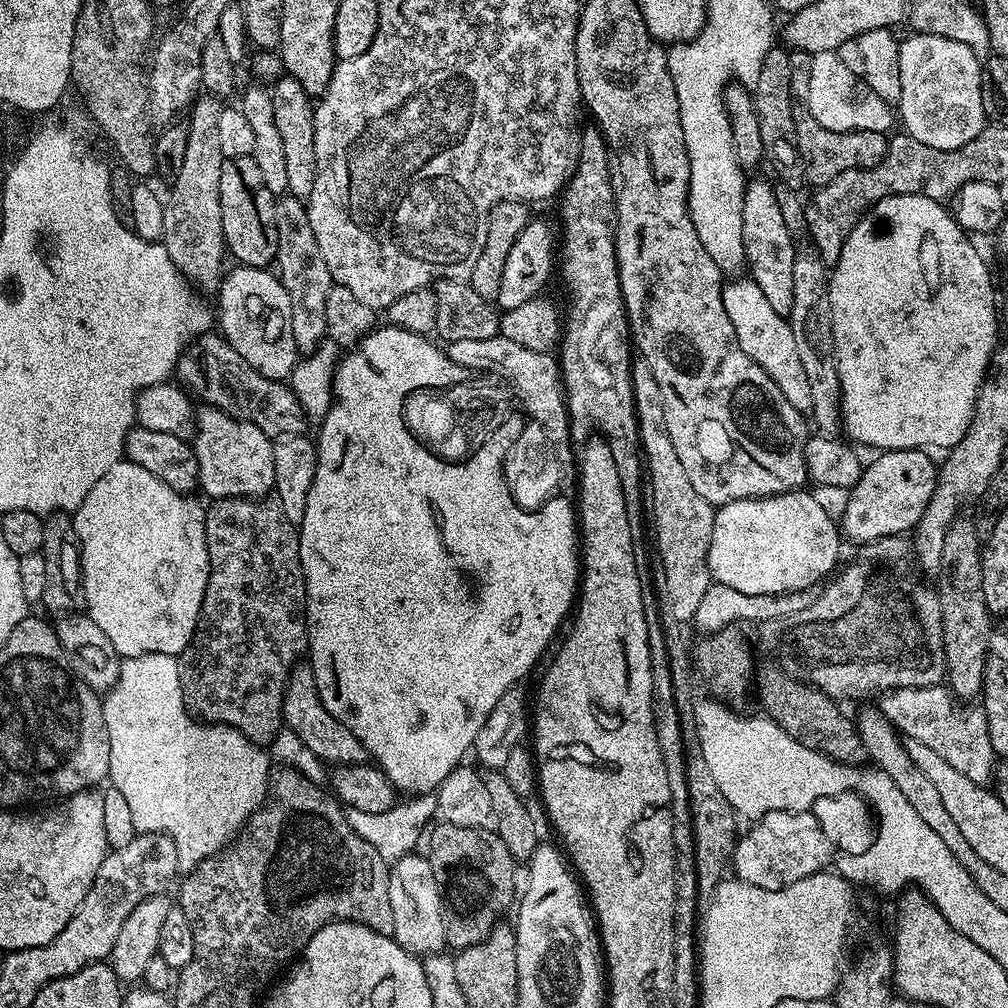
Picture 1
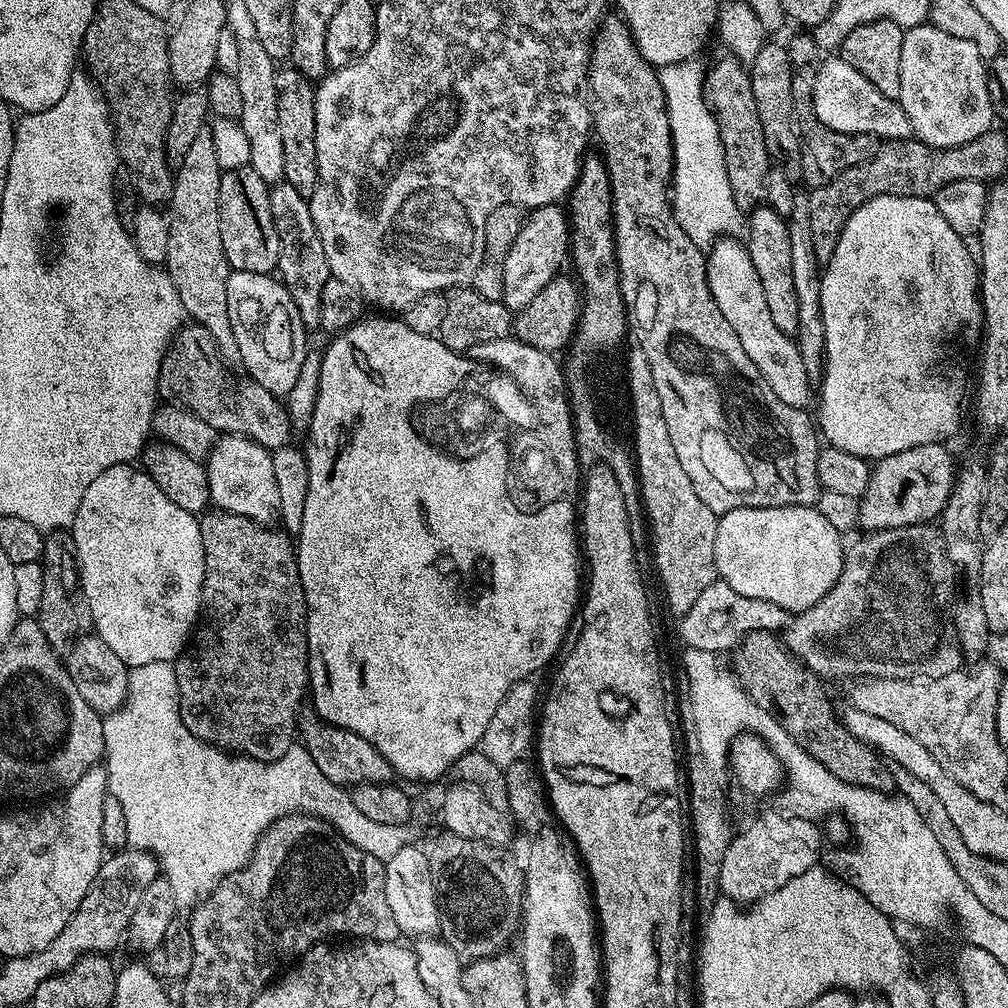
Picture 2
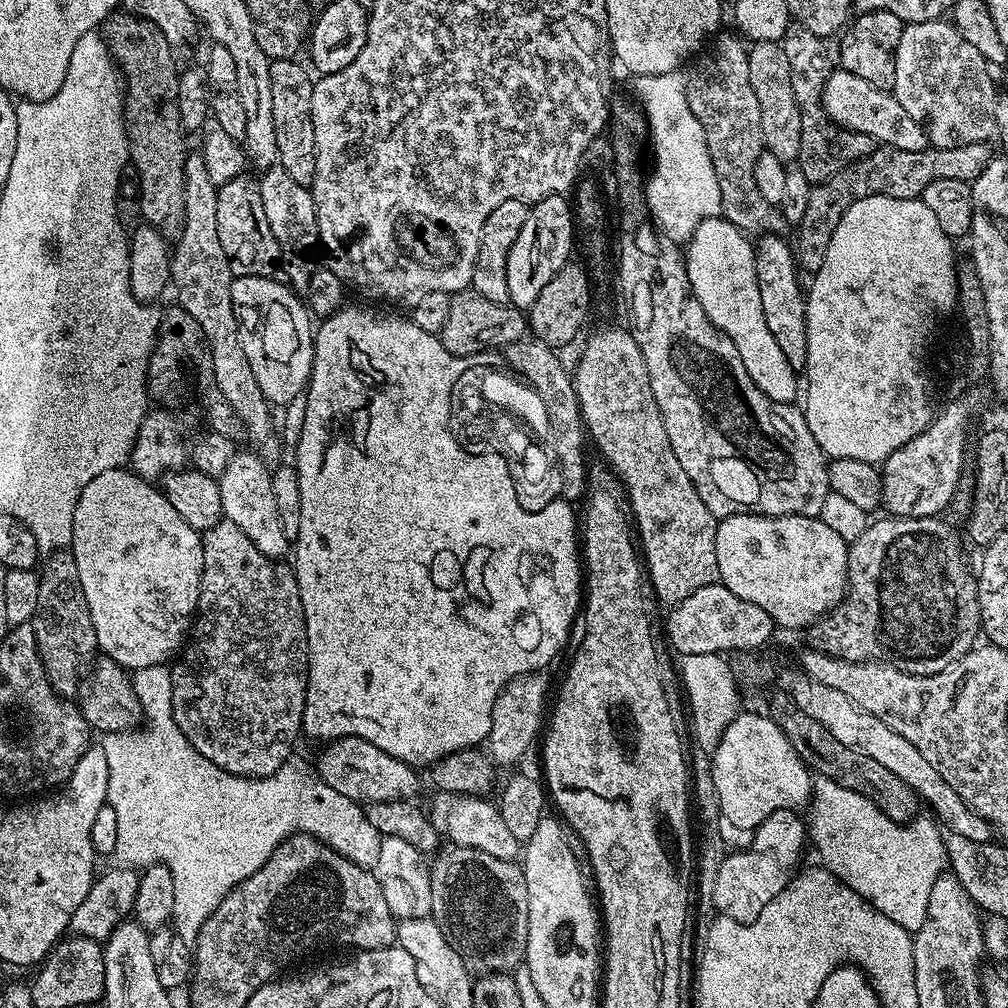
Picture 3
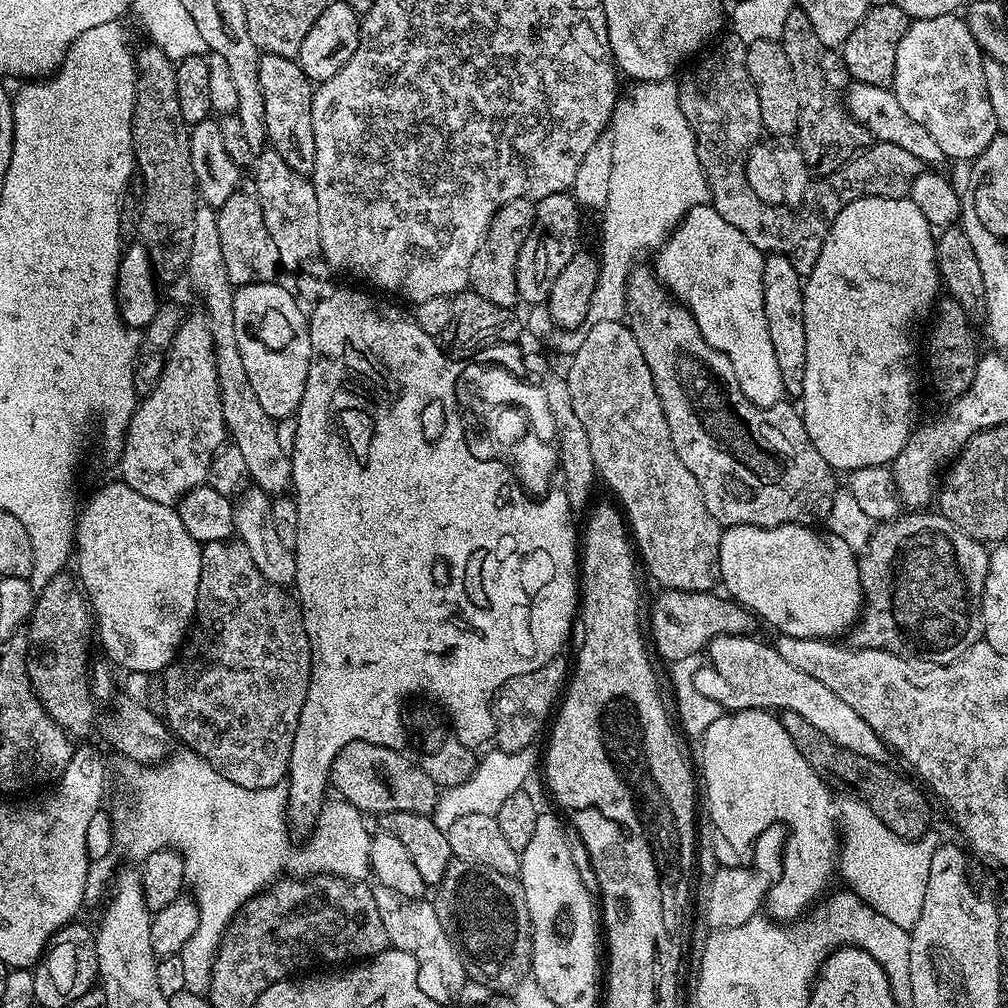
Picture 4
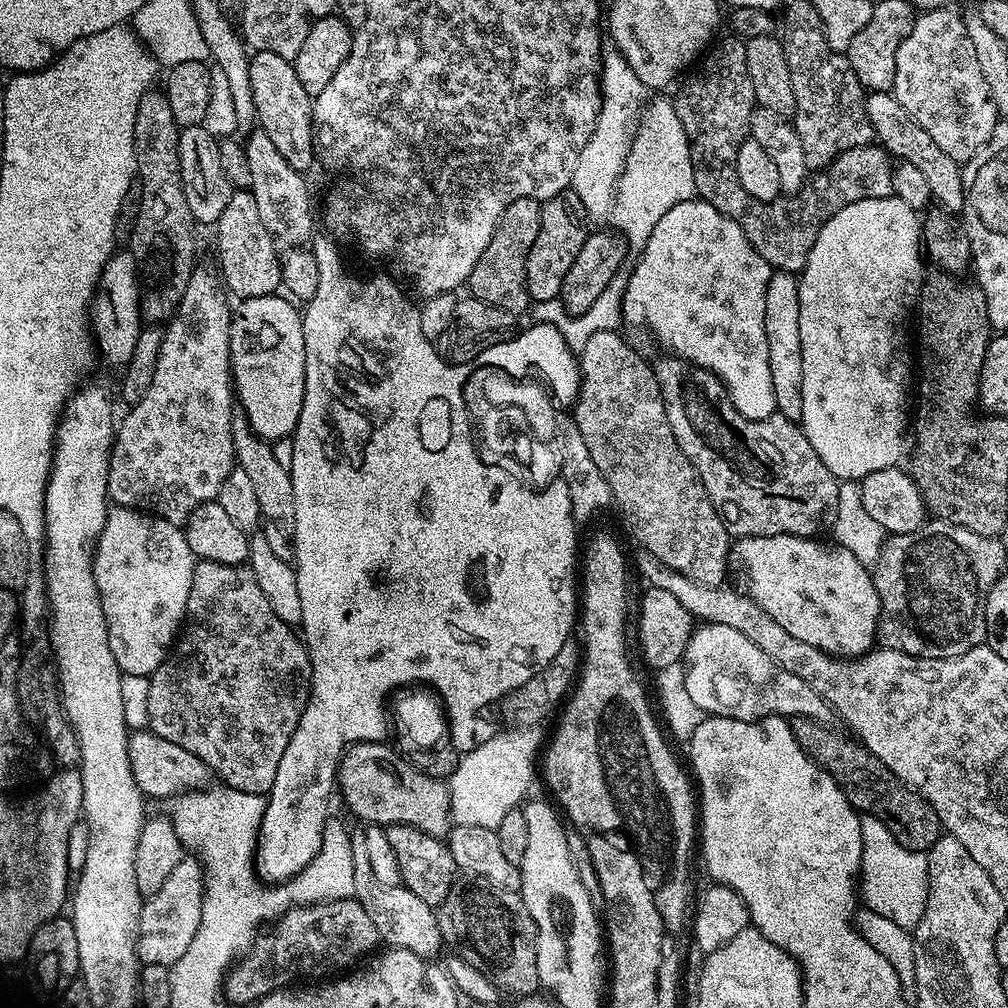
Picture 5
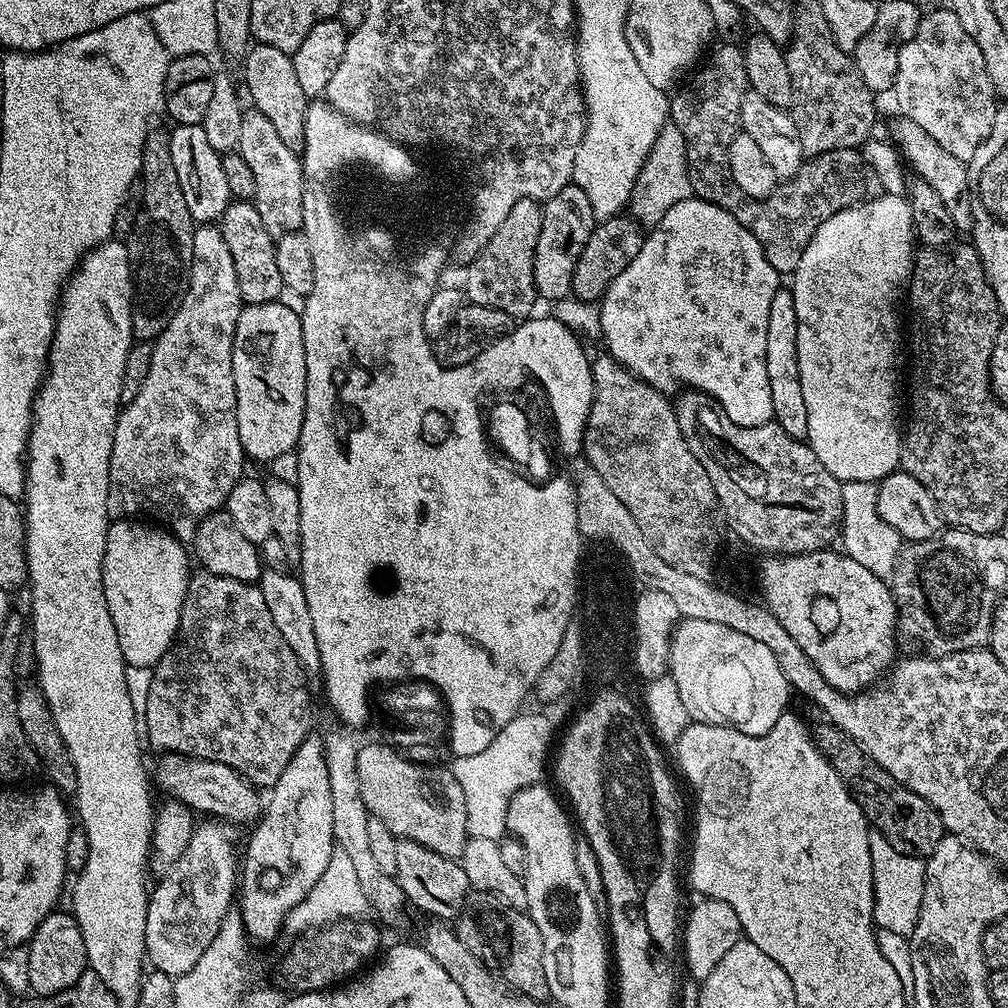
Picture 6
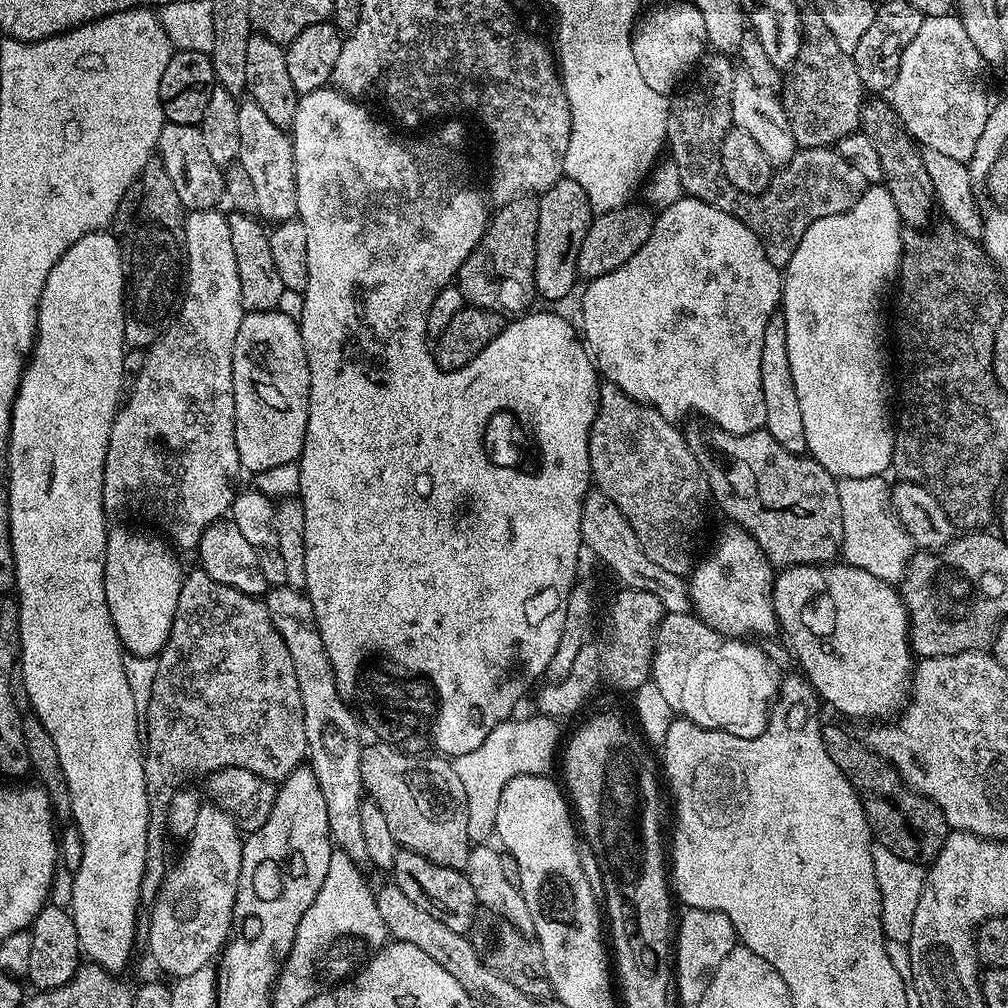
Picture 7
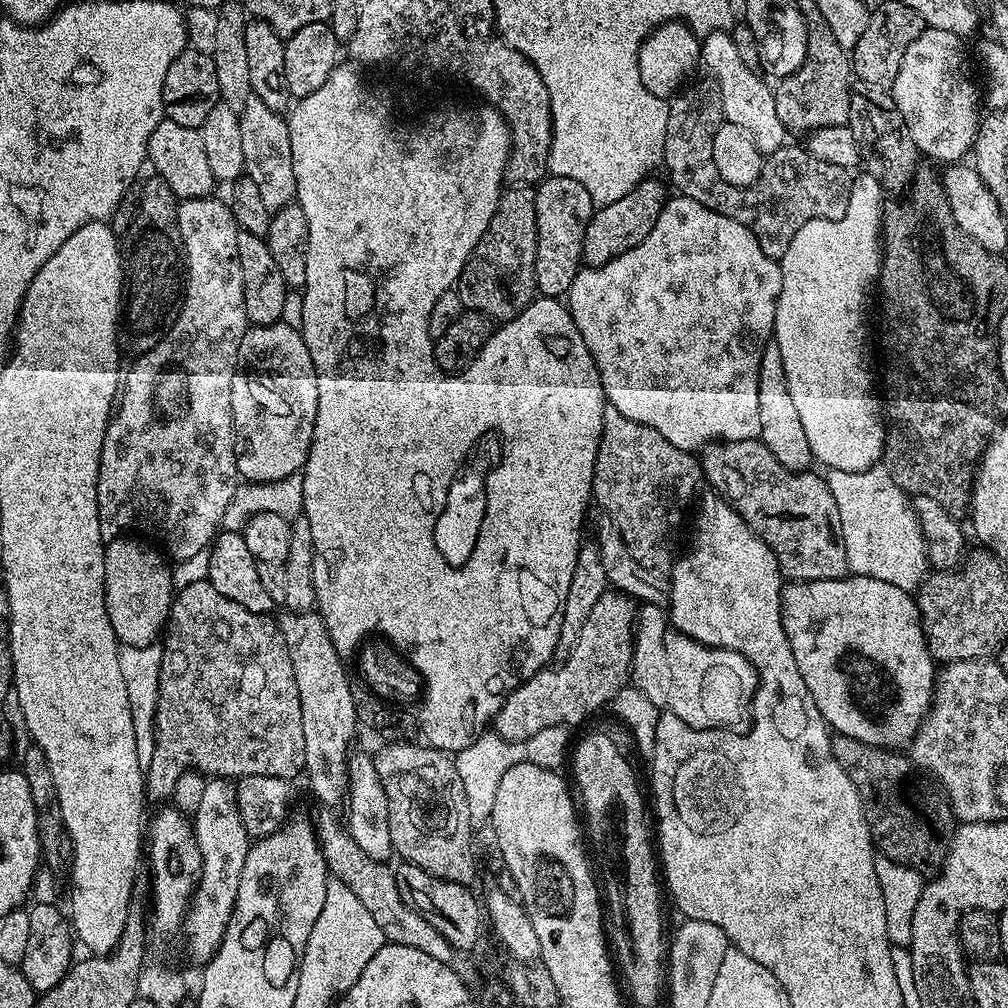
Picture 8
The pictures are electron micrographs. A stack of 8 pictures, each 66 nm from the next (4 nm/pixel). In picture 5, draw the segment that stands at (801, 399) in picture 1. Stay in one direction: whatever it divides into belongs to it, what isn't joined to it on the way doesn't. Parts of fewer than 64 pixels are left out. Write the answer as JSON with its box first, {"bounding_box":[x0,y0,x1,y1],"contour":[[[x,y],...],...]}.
{"bounding_box":[623,198,777,420],"contour":[[[699,198],[678,202],[678,206],[662,214],[637,260],[640,261],[624,286],[623,323],[632,328],[645,324],[669,353],[719,376],[728,387],[734,406],[746,418],[765,420],[777,415],[764,329],[767,290],[774,269],[756,252],[739,226]]]}

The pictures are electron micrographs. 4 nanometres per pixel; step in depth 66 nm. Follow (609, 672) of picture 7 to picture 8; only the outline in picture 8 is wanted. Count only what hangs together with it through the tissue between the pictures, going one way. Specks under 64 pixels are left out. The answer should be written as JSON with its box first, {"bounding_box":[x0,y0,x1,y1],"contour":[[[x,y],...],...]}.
{"bounding_box":[492,590,638,740],"contour":[[[615,590],[604,592],[578,630],[578,642],[560,665],[544,668],[508,693],[492,723],[495,733],[504,740],[525,740],[549,726],[580,724],[603,704],[611,705],[612,697],[630,680],[637,615],[638,604],[631,596]]]}

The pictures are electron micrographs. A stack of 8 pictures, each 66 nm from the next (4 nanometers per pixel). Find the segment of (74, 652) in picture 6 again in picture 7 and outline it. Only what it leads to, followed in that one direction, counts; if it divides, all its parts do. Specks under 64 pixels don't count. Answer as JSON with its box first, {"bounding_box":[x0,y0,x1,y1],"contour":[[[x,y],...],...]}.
{"bounding_box":[8,230,148,974],"contour":[[[101,230],[91,232],[66,254],[50,270],[46,282],[42,286],[40,305],[36,311],[36,342],[32,349],[28,363],[24,365],[24,373],[20,375],[20,385],[16,387],[16,399],[12,401],[12,425],[8,427],[8,505],[10,506],[10,538],[14,550],[14,566],[16,567],[16,587],[14,596],[20,599],[18,611],[20,613],[20,650],[18,653],[18,680],[24,683],[24,692],[28,695],[31,715],[37,716],[46,726],[46,734],[58,749],[58,762],[62,766],[62,774],[66,778],[66,786],[70,794],[72,807],[71,819],[76,820],[76,828],[80,831],[80,848],[84,853],[80,856],[80,865],[76,868],[76,877],[72,880],[72,904],[70,911],[72,921],[78,930],[78,942],[81,953],[91,963],[113,974],[128,964],[132,956],[132,947],[138,943],[136,935],[136,917],[141,911],[140,886],[142,874],[146,866],[146,830],[148,829],[148,803],[146,802],[146,778],[144,777],[144,753],[142,751],[142,726],[138,722],[138,714],[134,710],[134,694],[130,694],[130,682],[126,682],[124,657],[126,655],[120,647],[120,639],[114,630],[114,622],[110,618],[110,610],[106,606],[106,586],[104,585],[104,555],[106,542],[110,531],[109,521],[104,515],[102,502],[102,478],[106,466],[106,450],[110,446],[110,430],[116,421],[116,414],[122,404],[122,393],[125,391],[126,369],[124,357],[126,345],[124,342],[124,324],[120,316],[120,256],[116,253],[116,239],[111,231]]]}

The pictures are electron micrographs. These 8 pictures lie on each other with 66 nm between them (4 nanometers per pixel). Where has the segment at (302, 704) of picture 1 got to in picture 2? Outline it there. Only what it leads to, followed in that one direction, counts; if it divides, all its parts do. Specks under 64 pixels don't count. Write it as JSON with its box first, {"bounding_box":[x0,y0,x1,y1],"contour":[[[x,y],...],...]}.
{"bounding_box":[298,711,394,786],"contour":[[[301,711],[298,717],[298,736],[302,741],[302,747],[308,751],[310,758],[330,778],[330,782],[341,786],[355,786],[357,784],[378,784],[381,786],[389,783],[388,779],[393,779],[394,773],[390,762],[366,742],[366,738],[358,738],[358,734],[347,732],[344,728],[339,728],[326,720],[320,719],[315,711]]]}

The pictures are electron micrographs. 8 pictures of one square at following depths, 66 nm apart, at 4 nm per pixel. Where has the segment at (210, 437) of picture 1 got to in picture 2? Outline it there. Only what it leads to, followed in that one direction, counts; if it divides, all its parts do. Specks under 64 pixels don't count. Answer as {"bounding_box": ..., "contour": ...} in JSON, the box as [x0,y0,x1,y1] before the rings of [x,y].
{"bounding_box":[206,435,280,526],"contour":[[[224,435],[217,439],[206,461],[211,503],[219,511],[250,518],[261,526],[271,525],[271,520],[277,519],[280,510],[278,482],[274,482],[272,452],[263,448],[256,440],[251,440],[249,436]]]}

